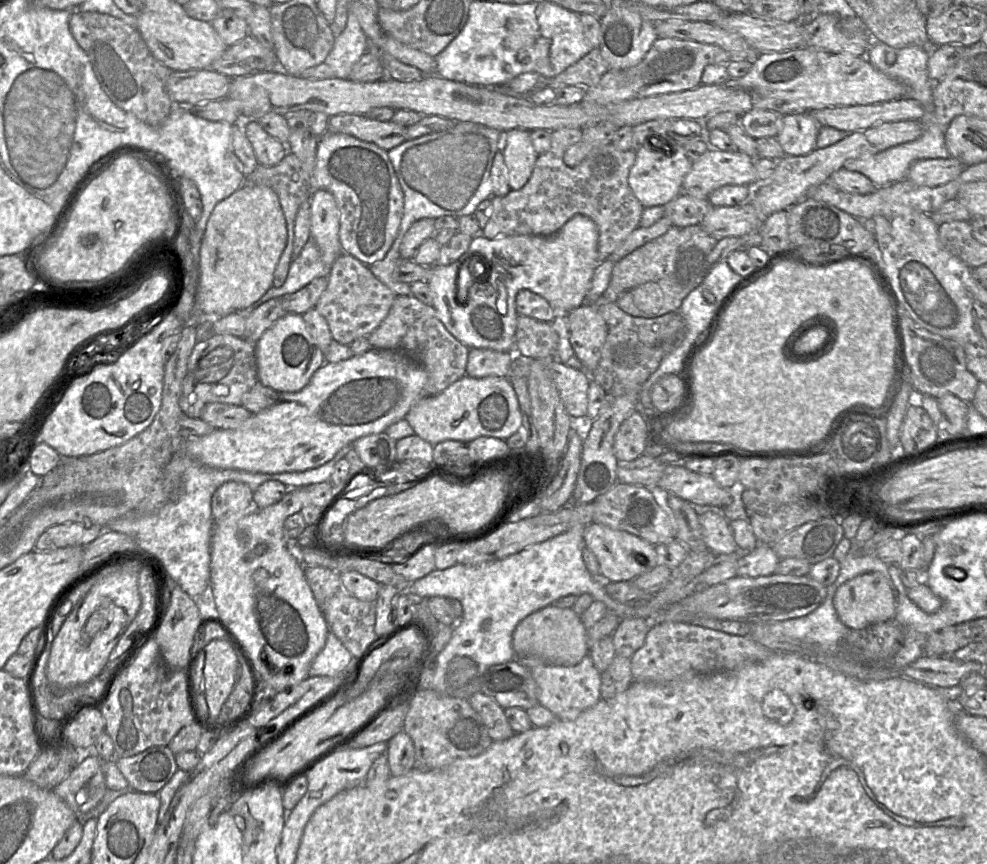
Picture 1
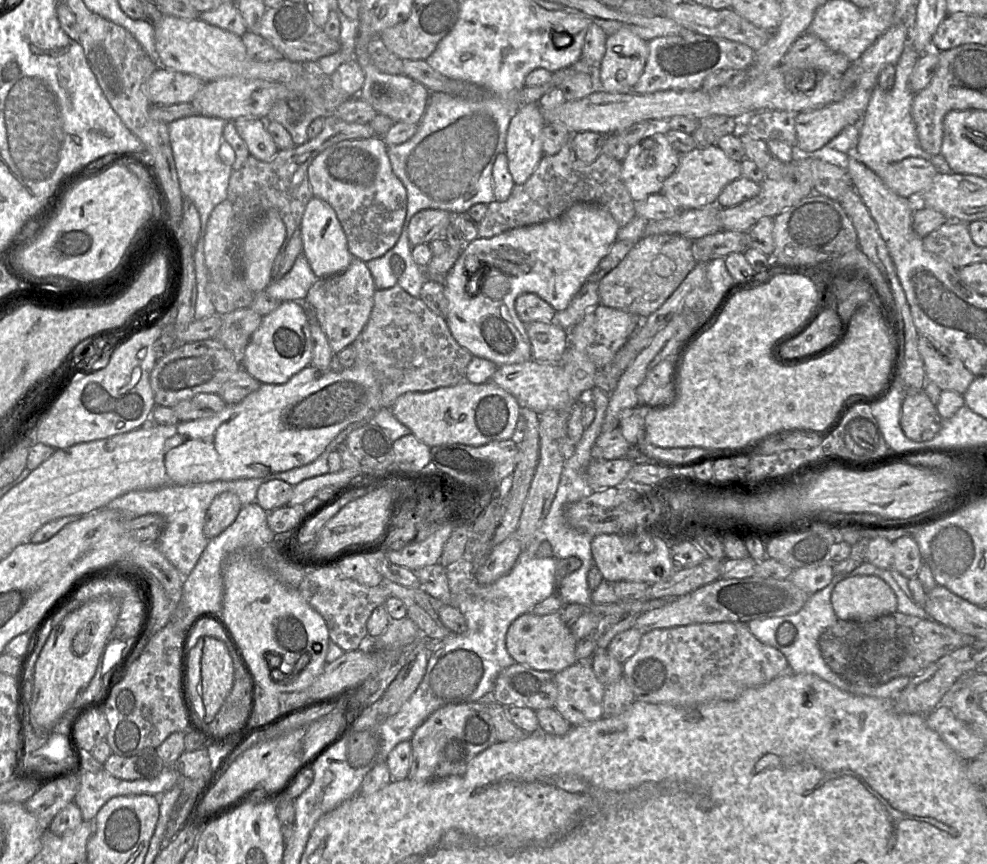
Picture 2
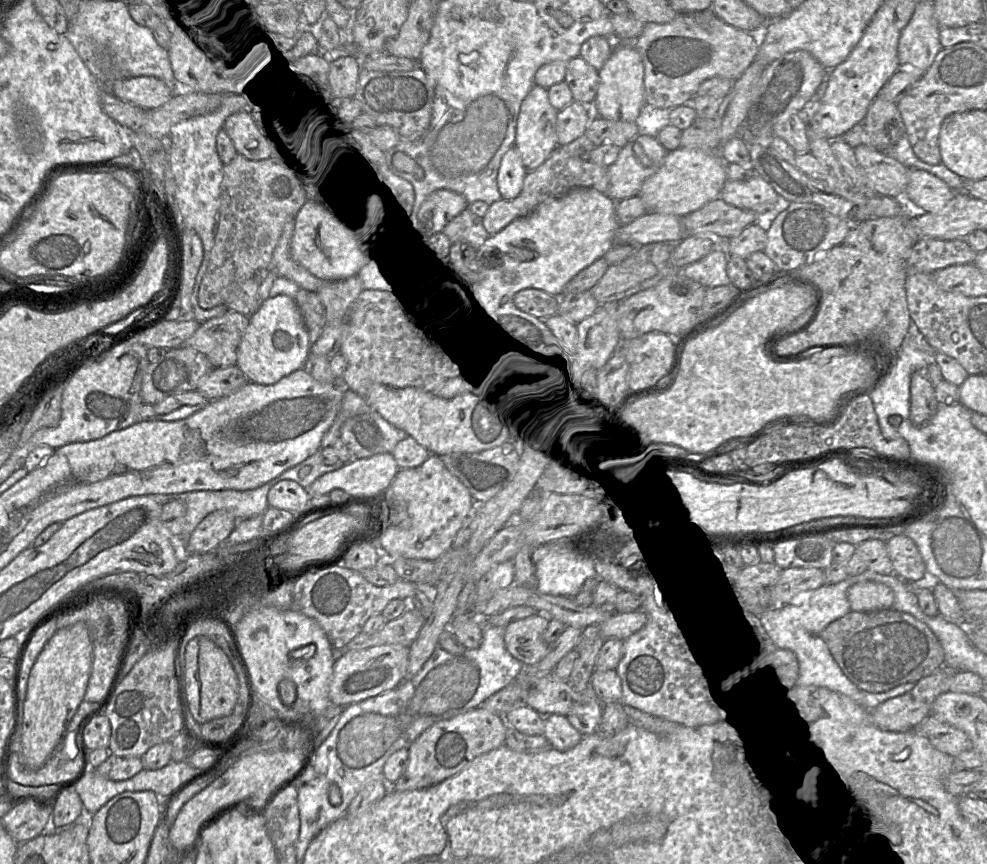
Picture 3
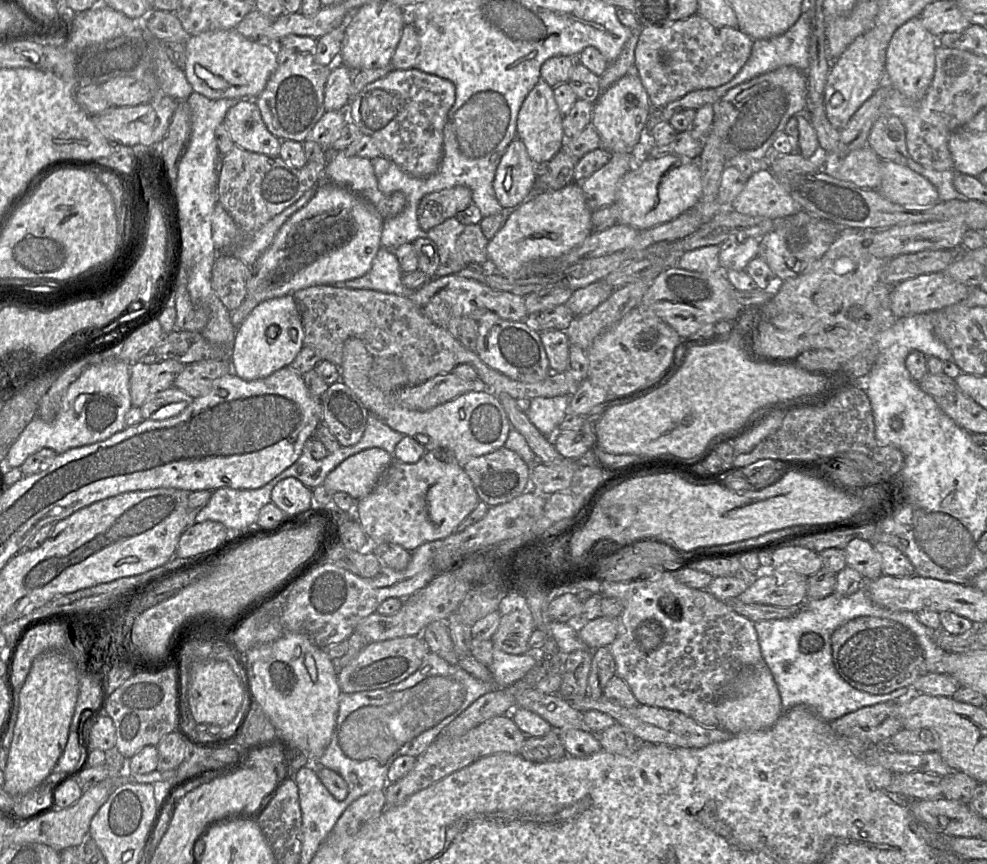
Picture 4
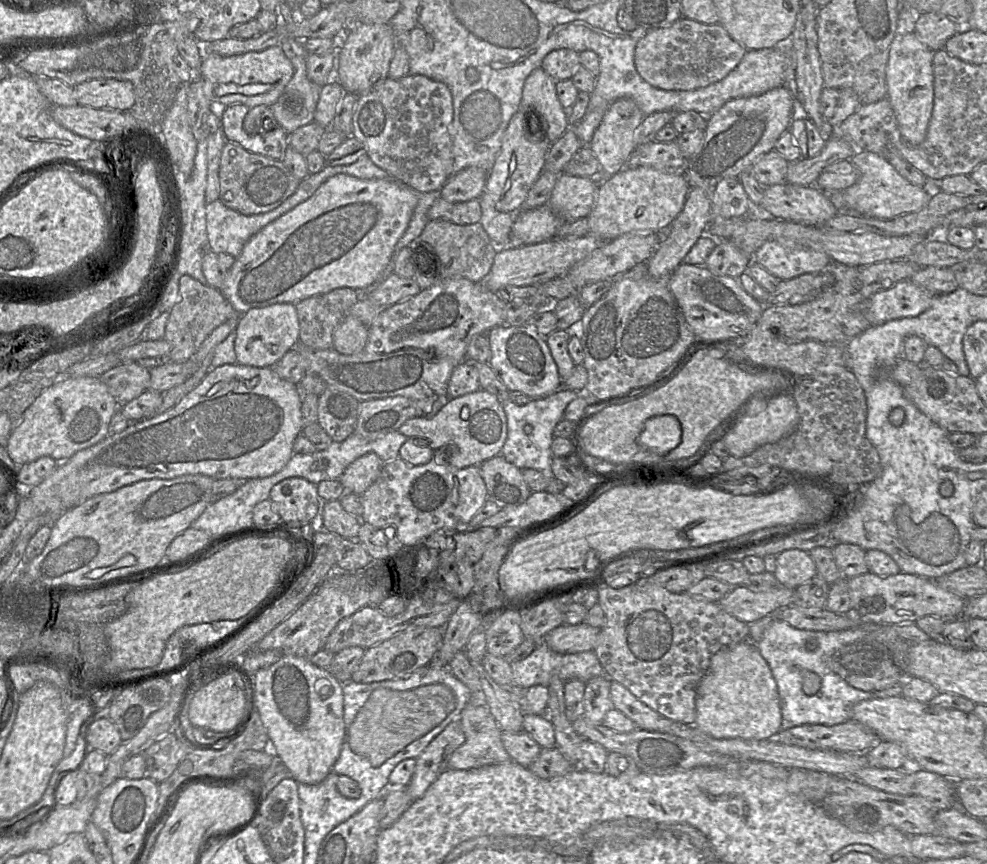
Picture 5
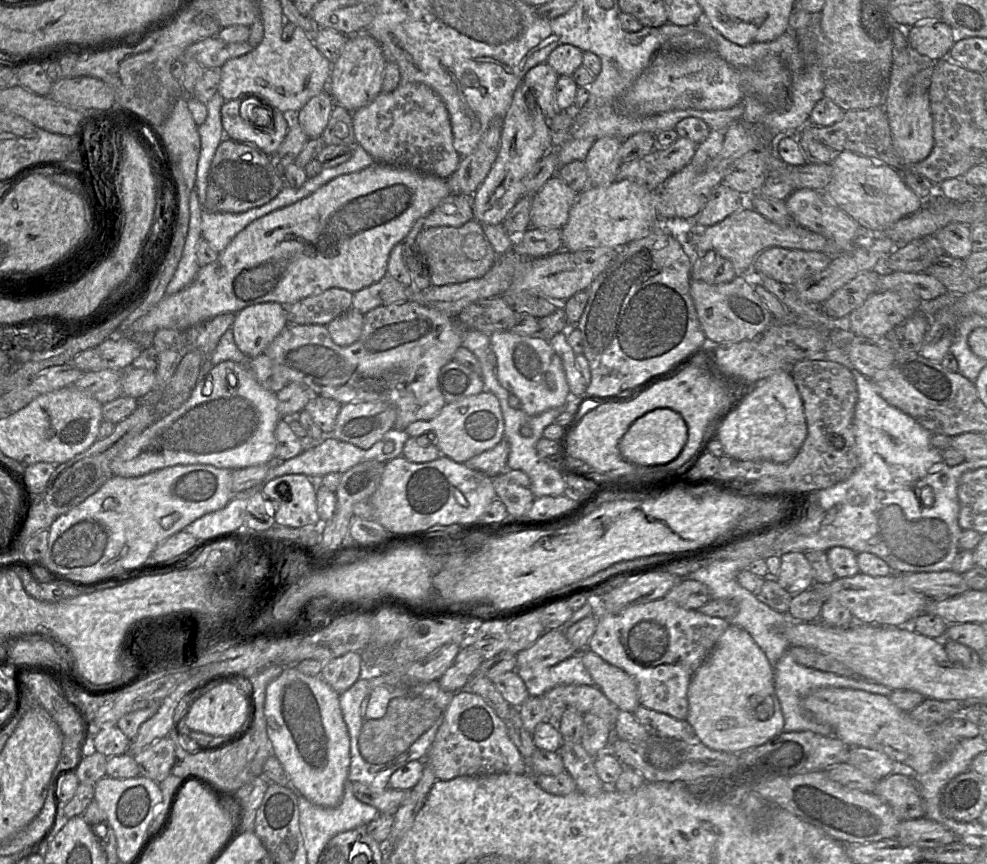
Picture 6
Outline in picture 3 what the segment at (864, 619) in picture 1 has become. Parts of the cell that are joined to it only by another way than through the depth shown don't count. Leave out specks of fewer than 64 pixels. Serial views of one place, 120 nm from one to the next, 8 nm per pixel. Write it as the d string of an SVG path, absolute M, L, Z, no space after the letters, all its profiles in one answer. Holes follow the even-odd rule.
M860 582L847 590L852 612L876 612L891 609L894 595L890 588L879 582Z

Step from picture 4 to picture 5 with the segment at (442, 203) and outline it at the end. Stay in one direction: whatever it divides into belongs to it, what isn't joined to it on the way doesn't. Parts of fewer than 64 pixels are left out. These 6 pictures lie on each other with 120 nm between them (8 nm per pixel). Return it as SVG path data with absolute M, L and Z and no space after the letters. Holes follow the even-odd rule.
M468 167L454 173L440 189L440 198L450 203L479 199L485 191L487 175L479 167Z

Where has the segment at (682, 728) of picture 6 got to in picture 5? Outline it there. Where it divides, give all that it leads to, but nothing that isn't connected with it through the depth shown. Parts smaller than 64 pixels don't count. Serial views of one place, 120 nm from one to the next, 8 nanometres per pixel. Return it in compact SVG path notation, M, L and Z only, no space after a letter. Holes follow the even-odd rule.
M617 681L610 683L613 707L629 717L638 729L670 733L675 721L665 718L635 697Z

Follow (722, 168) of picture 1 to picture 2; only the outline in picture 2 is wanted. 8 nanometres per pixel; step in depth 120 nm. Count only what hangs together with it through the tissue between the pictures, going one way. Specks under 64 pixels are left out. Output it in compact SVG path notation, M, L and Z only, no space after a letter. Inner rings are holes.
M716 145L696 147L681 154L677 169L664 181L660 194L680 210L699 209L716 204L723 188L741 176L740 162L729 158Z

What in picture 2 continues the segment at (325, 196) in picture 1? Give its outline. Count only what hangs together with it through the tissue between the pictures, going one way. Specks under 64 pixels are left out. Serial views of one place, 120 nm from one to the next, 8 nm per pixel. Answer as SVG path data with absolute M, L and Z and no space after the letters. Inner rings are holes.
M312 197L302 217L300 233L303 242L302 253L318 278L326 278L343 272L353 260L341 222L335 210L325 201Z

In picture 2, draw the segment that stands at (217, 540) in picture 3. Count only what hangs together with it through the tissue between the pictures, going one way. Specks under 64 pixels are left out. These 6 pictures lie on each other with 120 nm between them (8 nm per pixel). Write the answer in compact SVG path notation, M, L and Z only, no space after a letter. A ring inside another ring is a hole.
M222 492L211 502L205 516L204 533L213 538L231 525L243 507L239 497L233 492Z

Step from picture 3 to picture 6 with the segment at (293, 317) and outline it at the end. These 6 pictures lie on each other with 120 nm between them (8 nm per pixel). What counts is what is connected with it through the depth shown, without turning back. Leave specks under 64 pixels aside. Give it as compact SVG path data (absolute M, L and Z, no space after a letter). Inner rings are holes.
M276 302L248 306L236 313L231 326L236 346L246 356L262 353L289 324L286 307Z

